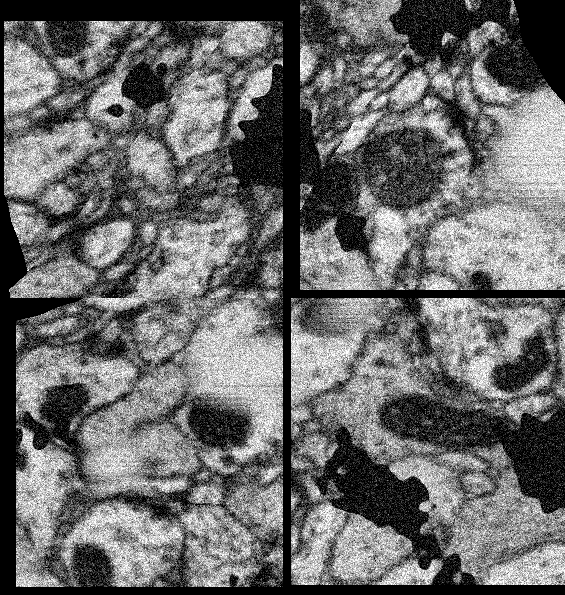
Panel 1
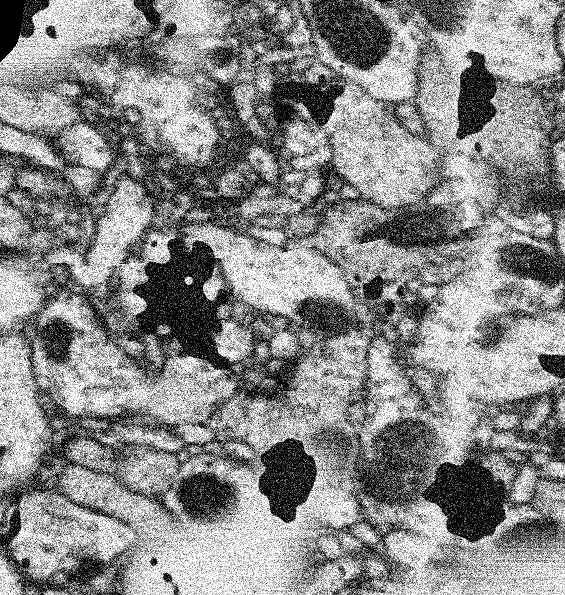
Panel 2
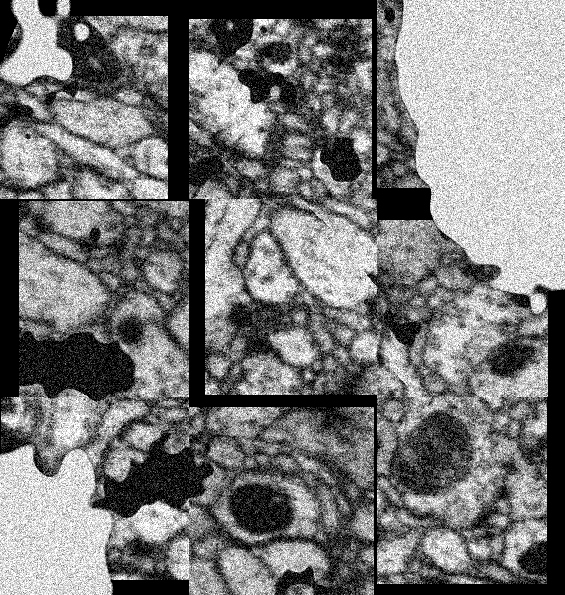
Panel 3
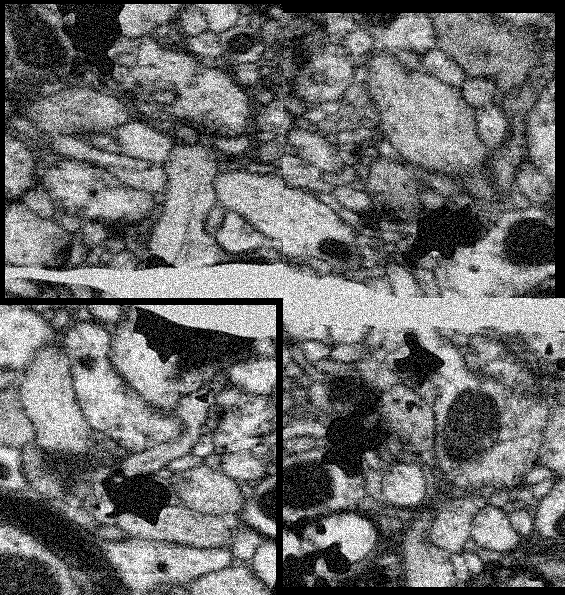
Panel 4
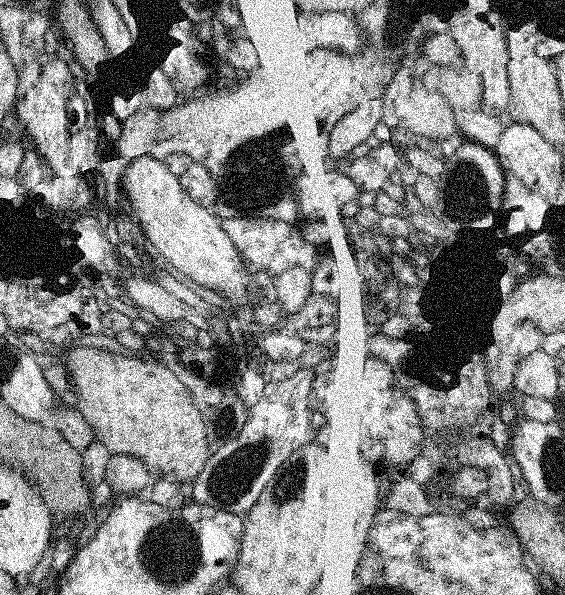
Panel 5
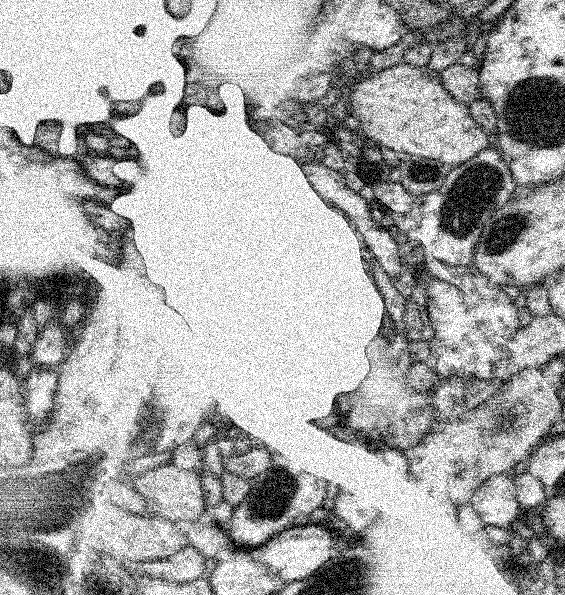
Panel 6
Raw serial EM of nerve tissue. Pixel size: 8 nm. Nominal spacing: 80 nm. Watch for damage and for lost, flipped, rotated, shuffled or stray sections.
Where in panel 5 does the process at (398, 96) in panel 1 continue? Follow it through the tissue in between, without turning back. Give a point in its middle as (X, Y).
(537, 376)

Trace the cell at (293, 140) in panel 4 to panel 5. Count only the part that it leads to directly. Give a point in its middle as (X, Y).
(149, 296)

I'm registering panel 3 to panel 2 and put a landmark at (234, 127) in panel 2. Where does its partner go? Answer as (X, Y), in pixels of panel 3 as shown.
(294, 122)

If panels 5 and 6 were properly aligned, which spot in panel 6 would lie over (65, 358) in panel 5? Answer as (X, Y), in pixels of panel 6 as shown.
(345, 65)

